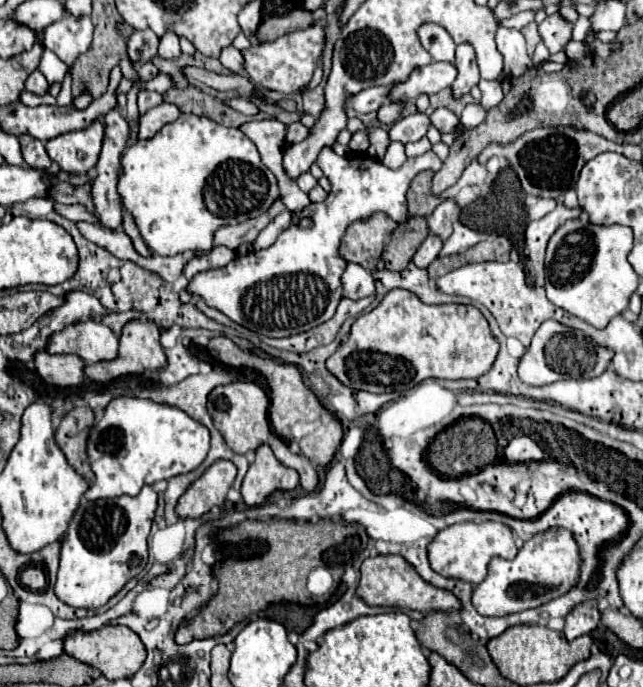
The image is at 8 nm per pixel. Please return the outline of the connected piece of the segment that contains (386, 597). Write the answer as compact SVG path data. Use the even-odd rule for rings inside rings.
M386 554L386 556L374 556L366 558L360 568L360 584L356 588L356 594L368 604L368 606L384 606L384 608L404 608L404 610L418 610L422 614L434 612L434 610L444 610L444 612L454 612L460 610L460 600L430 582L426 582L402 556Z

